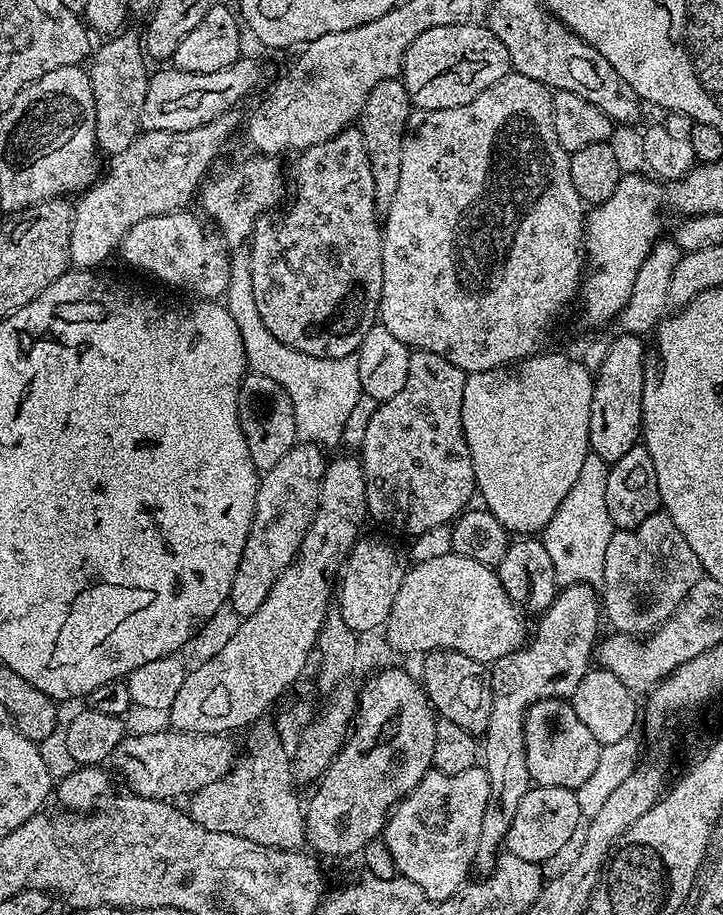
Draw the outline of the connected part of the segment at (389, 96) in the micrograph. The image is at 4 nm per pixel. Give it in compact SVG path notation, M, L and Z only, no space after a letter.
M403 79L383 80L366 94L366 102L362 106L358 117L358 127L362 134L362 142L366 142L366 158L370 158L370 171L374 178L374 202L377 213L387 213L390 202L394 202L394 194L398 194L398 177L402 175L402 146L404 145L404 133L408 131L408 118L414 109L412 100L406 94L406 86Z

